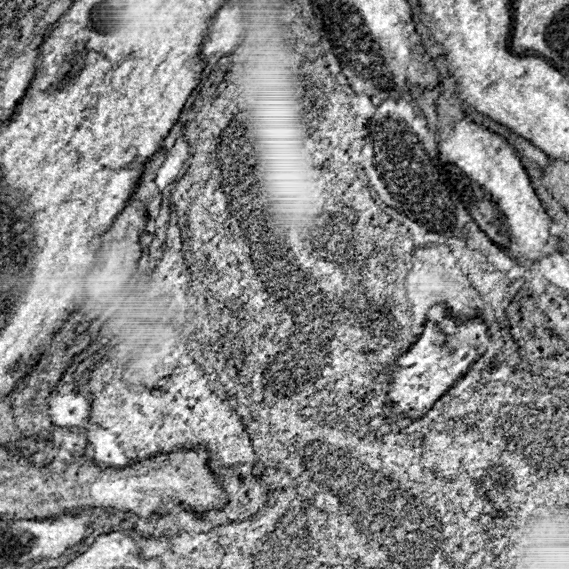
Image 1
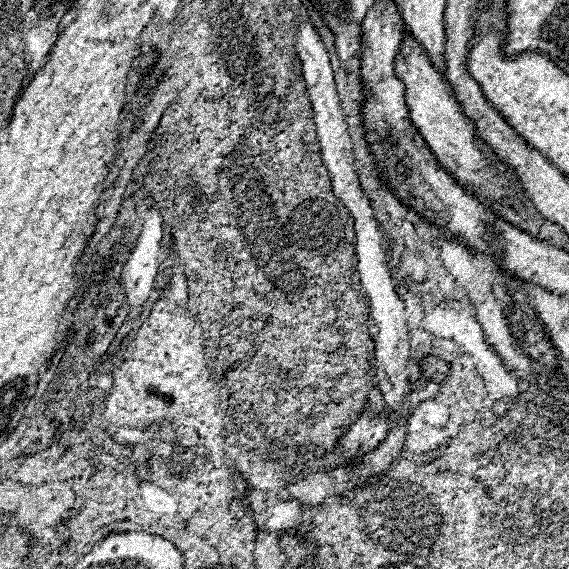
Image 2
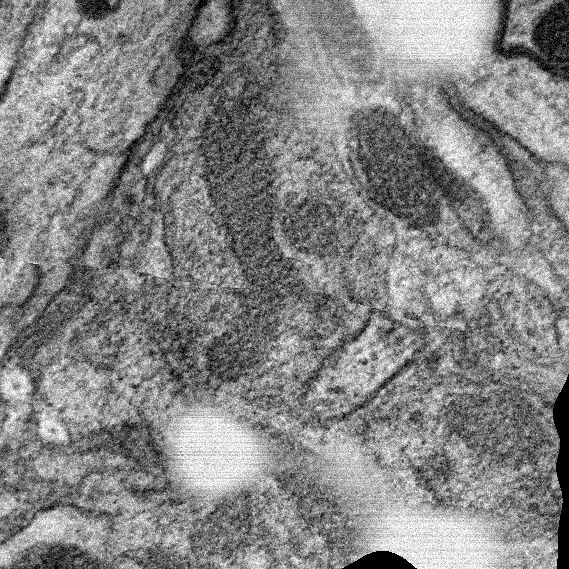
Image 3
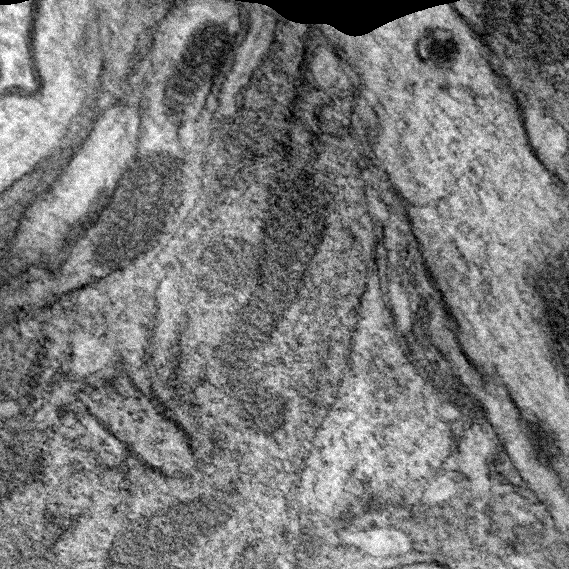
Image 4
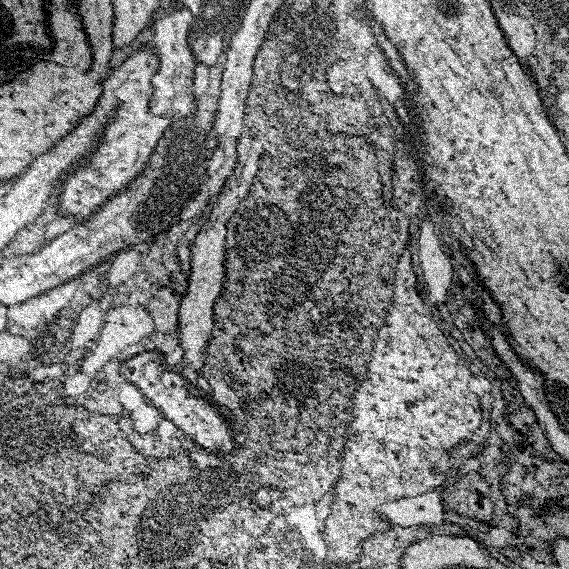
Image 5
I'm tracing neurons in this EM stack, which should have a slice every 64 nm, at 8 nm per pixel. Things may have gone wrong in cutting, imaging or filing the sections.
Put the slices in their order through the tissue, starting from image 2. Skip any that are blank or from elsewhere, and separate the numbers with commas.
2, 5, 4, 3, 1

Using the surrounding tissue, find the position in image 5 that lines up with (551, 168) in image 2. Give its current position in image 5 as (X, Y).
(29, 173)

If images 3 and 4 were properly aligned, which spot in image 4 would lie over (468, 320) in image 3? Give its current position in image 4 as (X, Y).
(60, 361)

